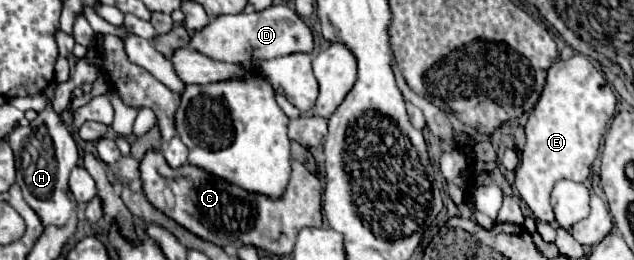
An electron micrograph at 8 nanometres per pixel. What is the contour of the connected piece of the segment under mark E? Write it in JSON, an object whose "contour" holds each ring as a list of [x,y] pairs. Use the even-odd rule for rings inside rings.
{"contour":[[[575,54],[571,60],[557,60],[547,74],[543,94],[529,114],[525,124],[525,150],[515,168],[515,188],[525,204],[541,222],[553,222],[549,196],[557,180],[569,178],[585,182],[591,174],[591,164],[599,154],[599,146],[607,122],[617,112],[617,96],[605,76],[589,62],[587,56]]]}

